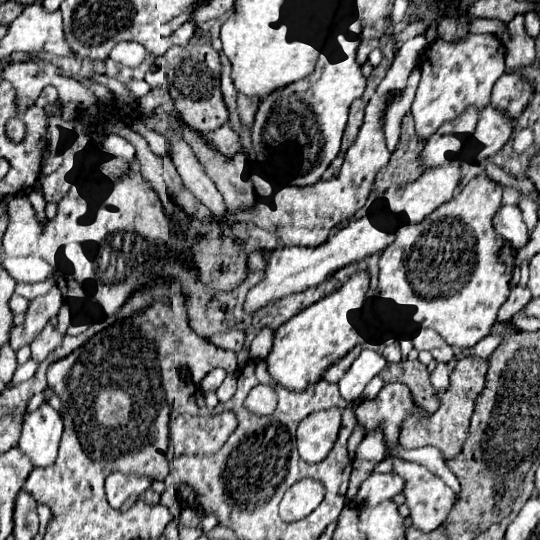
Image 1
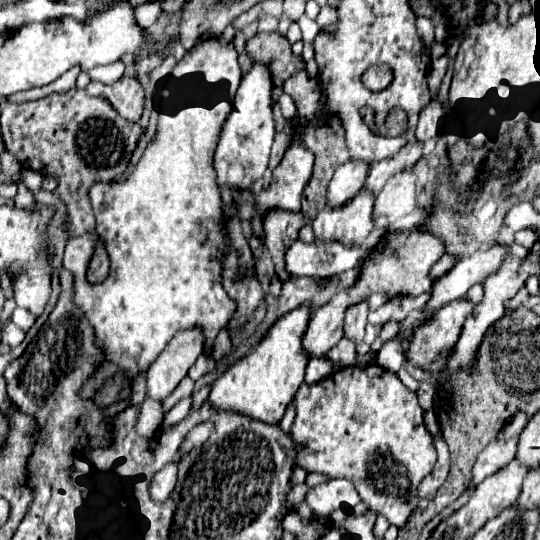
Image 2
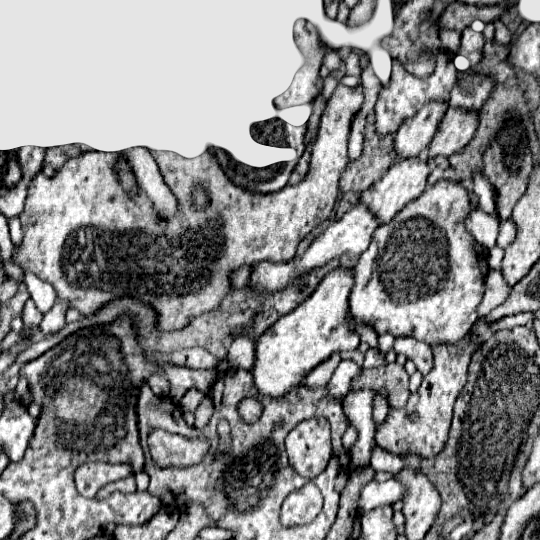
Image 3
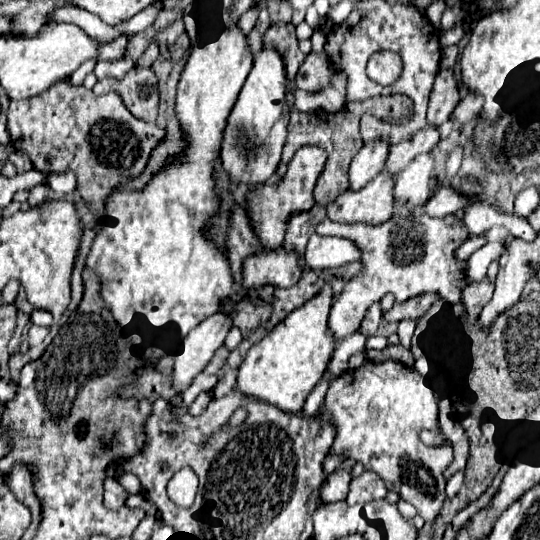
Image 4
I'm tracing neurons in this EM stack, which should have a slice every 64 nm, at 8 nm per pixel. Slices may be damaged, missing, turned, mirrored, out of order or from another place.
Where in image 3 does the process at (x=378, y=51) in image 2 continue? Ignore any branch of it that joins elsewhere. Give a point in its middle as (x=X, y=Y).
(x=402, y=94)

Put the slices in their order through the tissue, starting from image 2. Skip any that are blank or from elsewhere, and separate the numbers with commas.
2, 4, 1, 3

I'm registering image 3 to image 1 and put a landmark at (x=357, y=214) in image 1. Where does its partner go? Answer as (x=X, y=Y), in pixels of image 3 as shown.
(x=324, y=220)

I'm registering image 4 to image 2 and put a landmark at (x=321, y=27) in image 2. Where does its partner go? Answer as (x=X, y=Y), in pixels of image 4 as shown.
(x=328, y=19)

